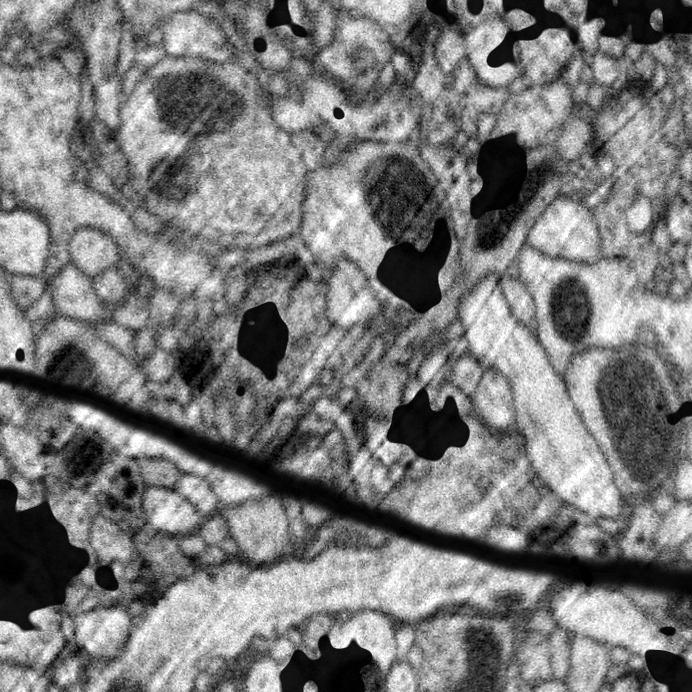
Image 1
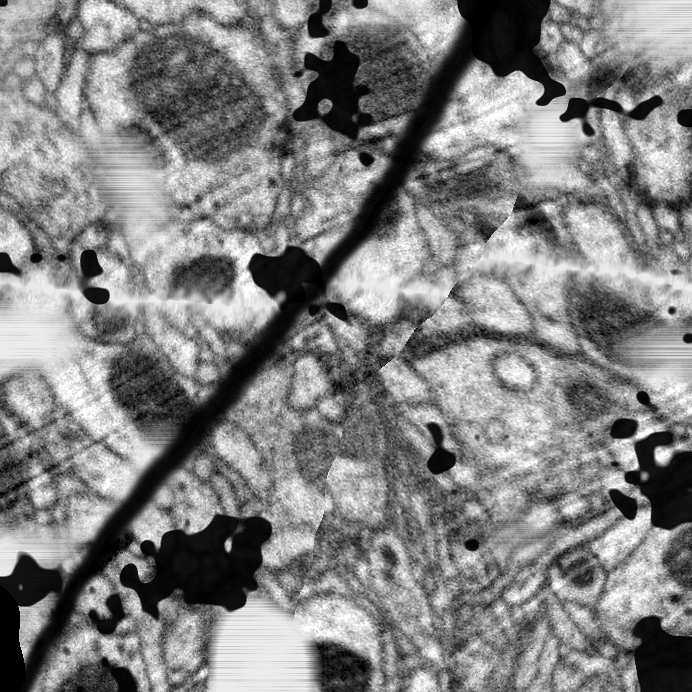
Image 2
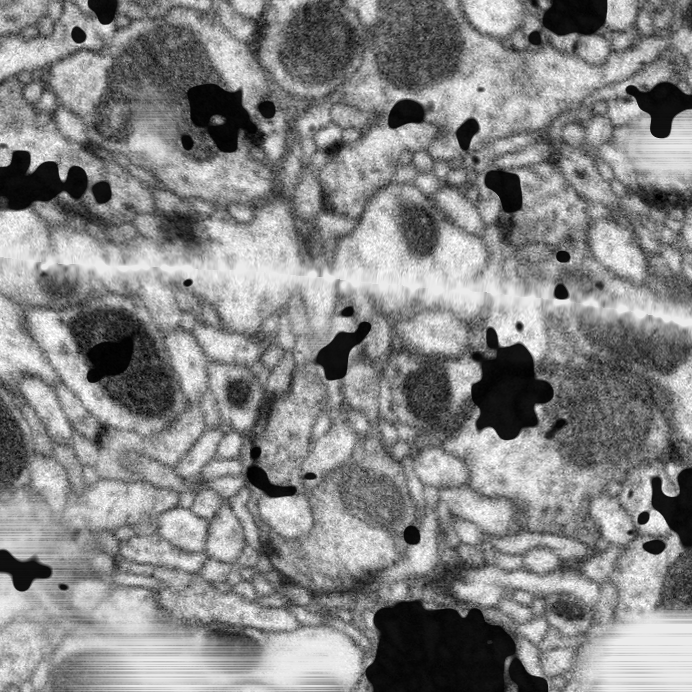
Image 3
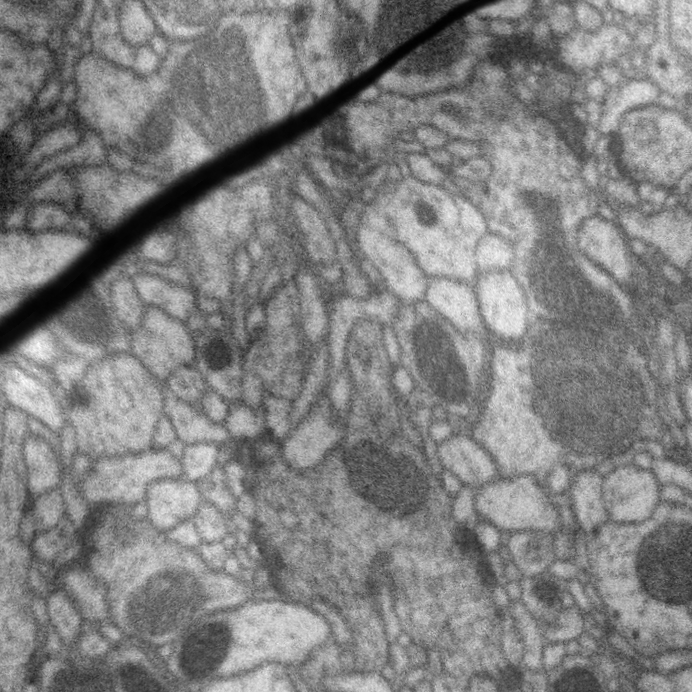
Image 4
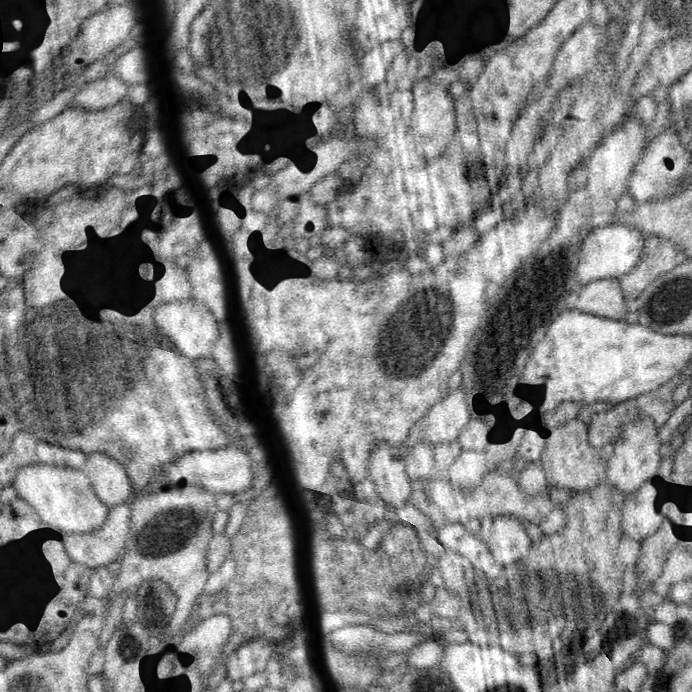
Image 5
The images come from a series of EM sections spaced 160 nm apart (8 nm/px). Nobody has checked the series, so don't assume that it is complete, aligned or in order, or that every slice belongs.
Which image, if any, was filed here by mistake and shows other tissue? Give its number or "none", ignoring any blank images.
none

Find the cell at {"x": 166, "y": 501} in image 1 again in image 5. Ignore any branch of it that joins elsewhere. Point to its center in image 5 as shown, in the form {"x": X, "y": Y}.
{"x": 508, "y": 542}

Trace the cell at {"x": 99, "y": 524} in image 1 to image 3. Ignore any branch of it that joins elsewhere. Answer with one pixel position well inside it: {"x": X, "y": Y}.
{"x": 87, "y": 593}

